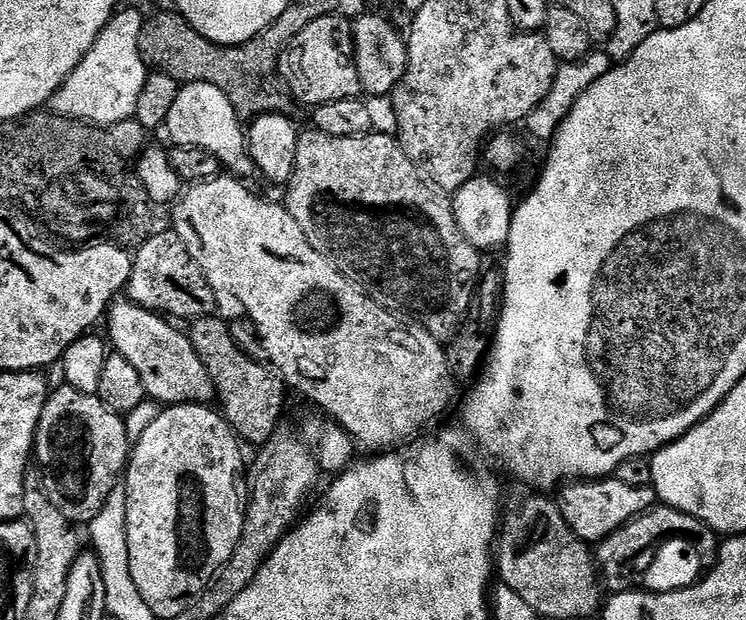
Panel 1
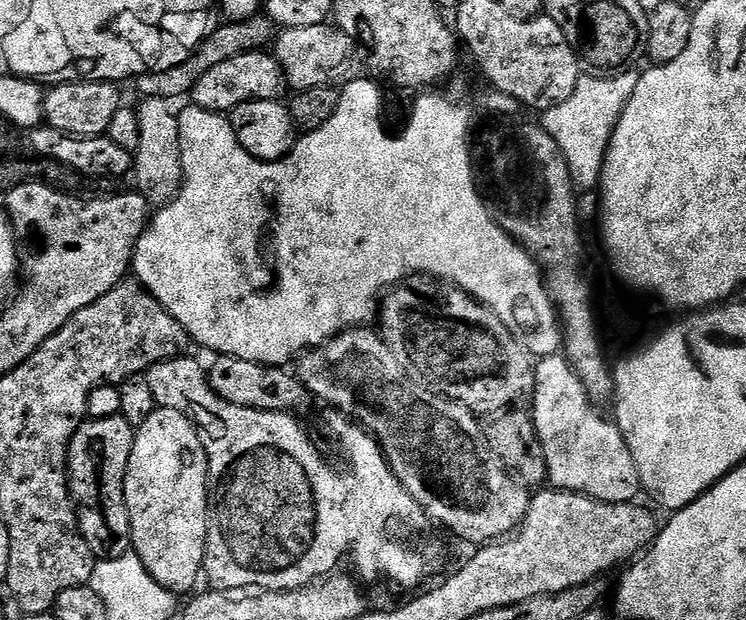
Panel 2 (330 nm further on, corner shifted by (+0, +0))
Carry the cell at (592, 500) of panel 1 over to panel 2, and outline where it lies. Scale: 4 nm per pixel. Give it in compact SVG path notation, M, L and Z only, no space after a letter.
M563 355L539 357L534 367L536 386L530 396L530 411L546 454L547 483L553 489L577 492L598 502L633 503L642 492L640 475L619 428L593 404Z

